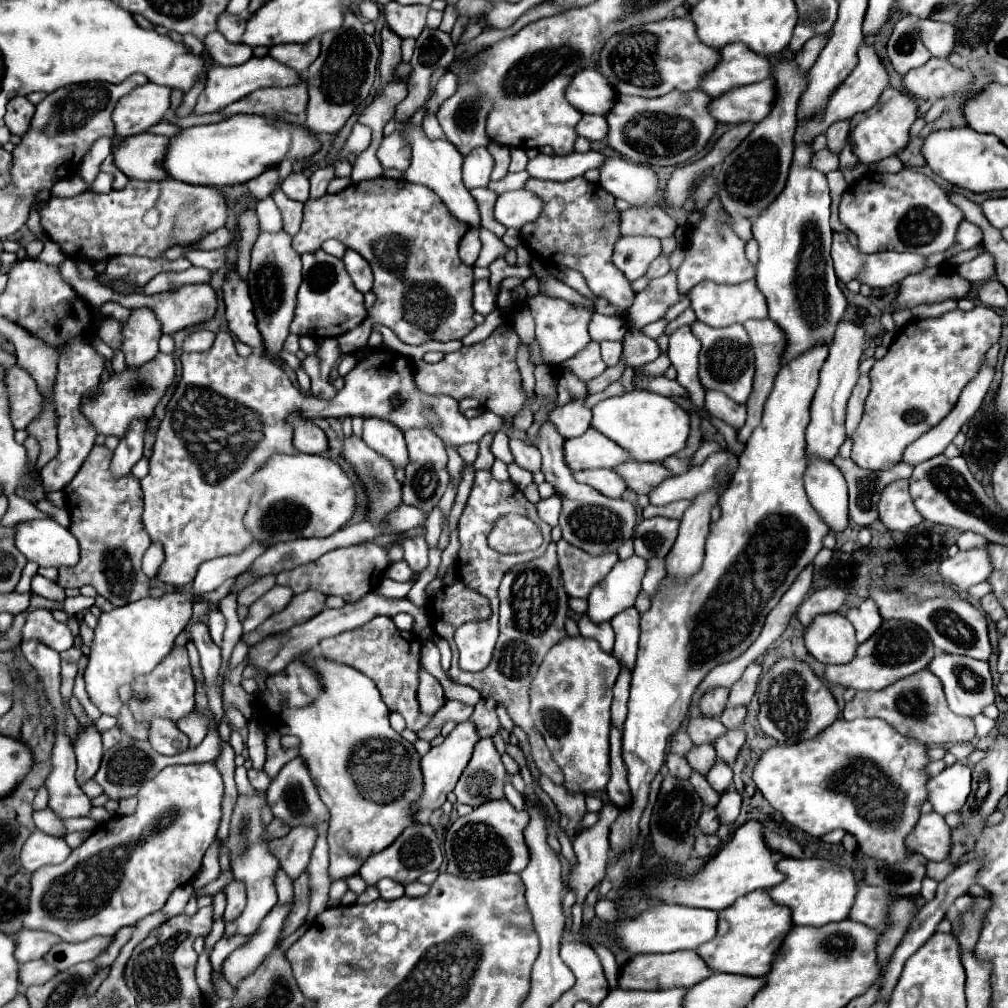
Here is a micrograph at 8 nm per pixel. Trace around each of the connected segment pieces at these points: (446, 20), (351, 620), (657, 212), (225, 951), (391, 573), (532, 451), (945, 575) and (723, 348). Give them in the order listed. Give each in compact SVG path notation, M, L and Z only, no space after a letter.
M447 4L445 10L443 10L443 22L441 22L439 28L445 30L445 32L451 32L455 20L457 20L457 6L455 4Z
M371 590L365 596L361 596L357 602L347 602L343 608L331 608L331 610L325 608L323 612L319 612L319 616L313 616L309 622L293 626L287 632L281 632L281 634L275 634L275 636L269 636L269 638L261 640L259 644L255 644L255 646L249 648L249 658L251 658L251 664L255 664L259 668L265 668L269 674L277 674L289 662L297 660L299 656L303 656L311 648L315 648L319 644L319 640L335 636L335 634L351 630L351 628L359 628L359 626L367 624L367 620L373 620L375 616L389 616L389 618L393 618L399 612L407 612L407 614L411 614L415 618L415 632L419 632L423 626L429 624L425 608L415 606L407 598L387 598L387 596L381 596L375 590Z
M629 208L621 212L621 236L667 238L677 230L677 222L663 208Z
M223 936L223 938L215 944L215 948L213 948L213 952L211 952L211 964L213 964L215 972L221 972L223 960L225 960L235 948L239 948L239 946L245 944L245 942L248 942L247 936Z
M401 560L401 562L393 562L387 572L385 572L387 578L395 580L395 582L409 582L413 578L413 570Z
M509 440L509 448L513 452L515 464L519 464L521 468L529 470L529 472L539 472L541 470L541 454L535 446L527 446L521 440Z
M987 548L961 550L953 558L945 558L939 566L941 578L959 590L969 590L971 586L983 582L991 574L991 560Z
M699 320L691 324L691 332L701 340L699 352L699 380L703 388L717 388L719 392L727 394L737 404L745 404L751 394L755 364L753 364L753 350L749 344L749 336L741 324L733 324L727 328L711 328Z

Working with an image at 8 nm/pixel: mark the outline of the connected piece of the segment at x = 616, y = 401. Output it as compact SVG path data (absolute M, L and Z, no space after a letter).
M633 390L597 402L593 406L591 426L615 444L619 444L623 450L627 450L633 460L661 462L685 446L689 434L689 416L679 404L675 404L667 396Z

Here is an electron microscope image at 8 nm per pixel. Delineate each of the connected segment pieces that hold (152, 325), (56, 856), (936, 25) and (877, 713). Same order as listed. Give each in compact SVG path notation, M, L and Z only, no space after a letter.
M133 308L129 318L121 322L121 336L121 352L125 354L127 364L141 366L159 352L163 330L151 308Z
M35 830L25 840L19 860L27 872L35 872L47 864L61 864L69 856L69 852L71 848L65 844L63 838L55 838L41 830Z
M923 20L919 26L919 34L927 50L937 58L947 58L955 50L957 32L953 24Z
M931 670L907 676L907 680L897 680L895 684L891 684L891 688L883 688L883 692L857 692L855 698L845 704L843 718L883 718L899 734L915 738L925 746L949 746L959 742L971 742L975 738L973 720L957 716L949 710L943 686Z

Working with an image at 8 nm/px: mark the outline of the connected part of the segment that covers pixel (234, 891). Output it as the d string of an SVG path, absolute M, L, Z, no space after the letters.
M231 882L227 888L225 888L225 896L227 896L227 908L225 908L225 916L223 916L223 922L229 924L233 920L237 920L245 908L245 888L243 884L239 882Z

